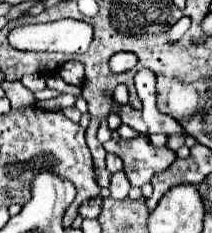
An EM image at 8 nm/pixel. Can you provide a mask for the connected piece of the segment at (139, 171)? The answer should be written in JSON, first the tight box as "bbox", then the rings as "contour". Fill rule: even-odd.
{"bbox":[103,134,177,186],"contour":[[[143,134],[135,140],[108,140],[103,147],[123,160],[123,172],[127,174],[131,186],[143,186],[153,174],[163,172],[177,158],[167,146],[151,146]]]}

